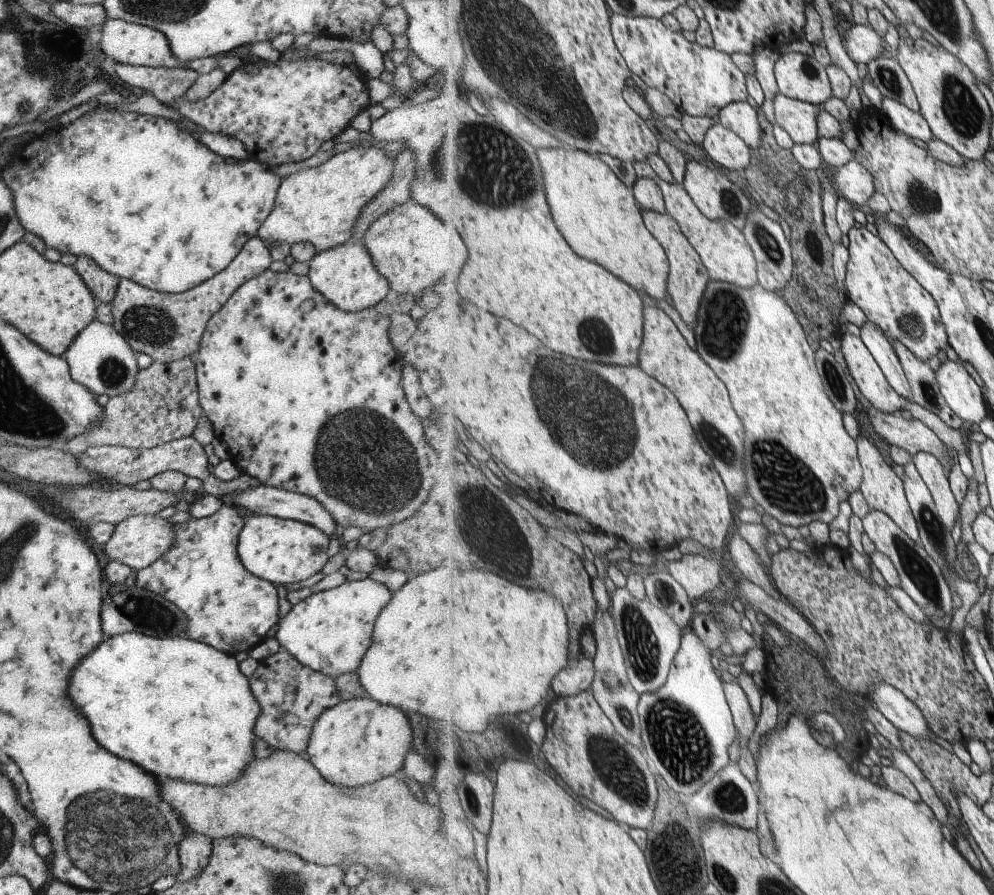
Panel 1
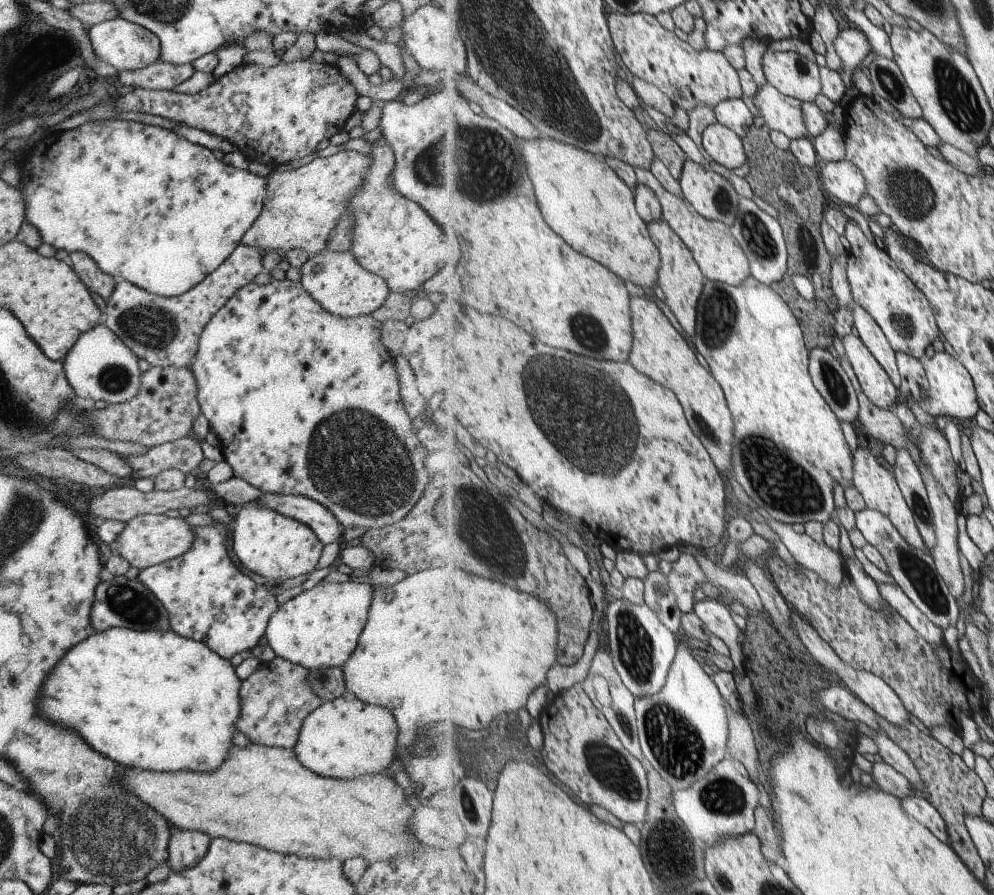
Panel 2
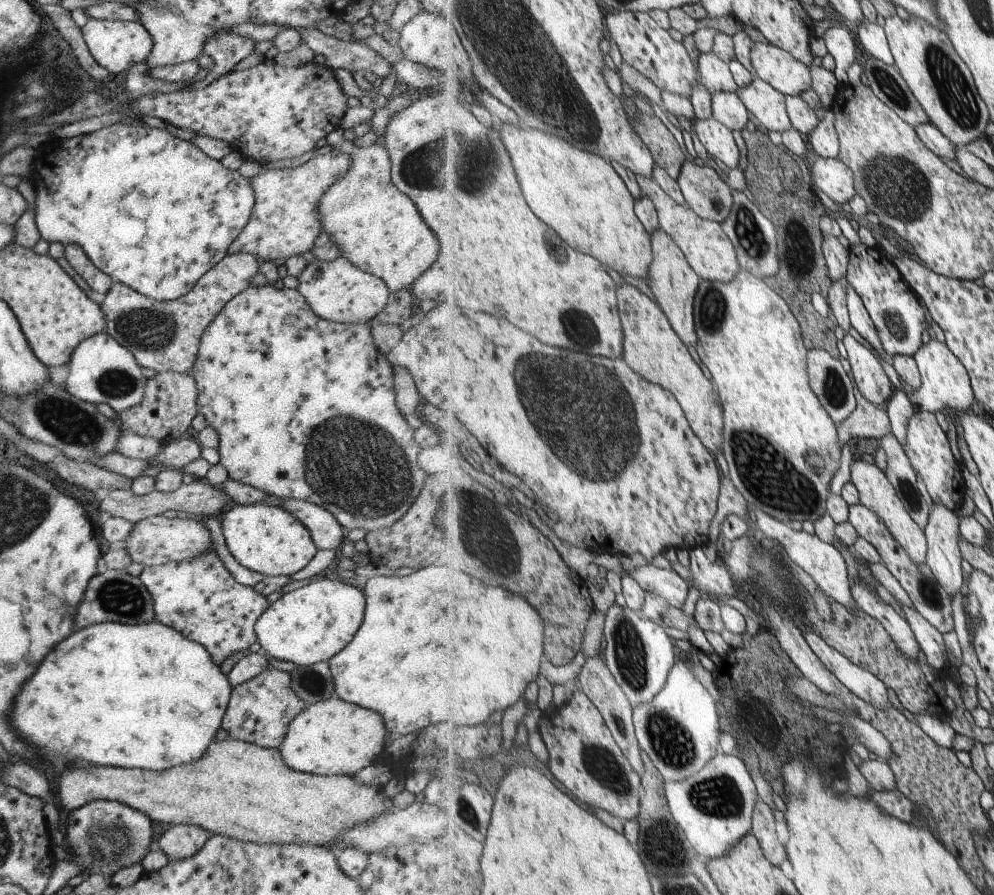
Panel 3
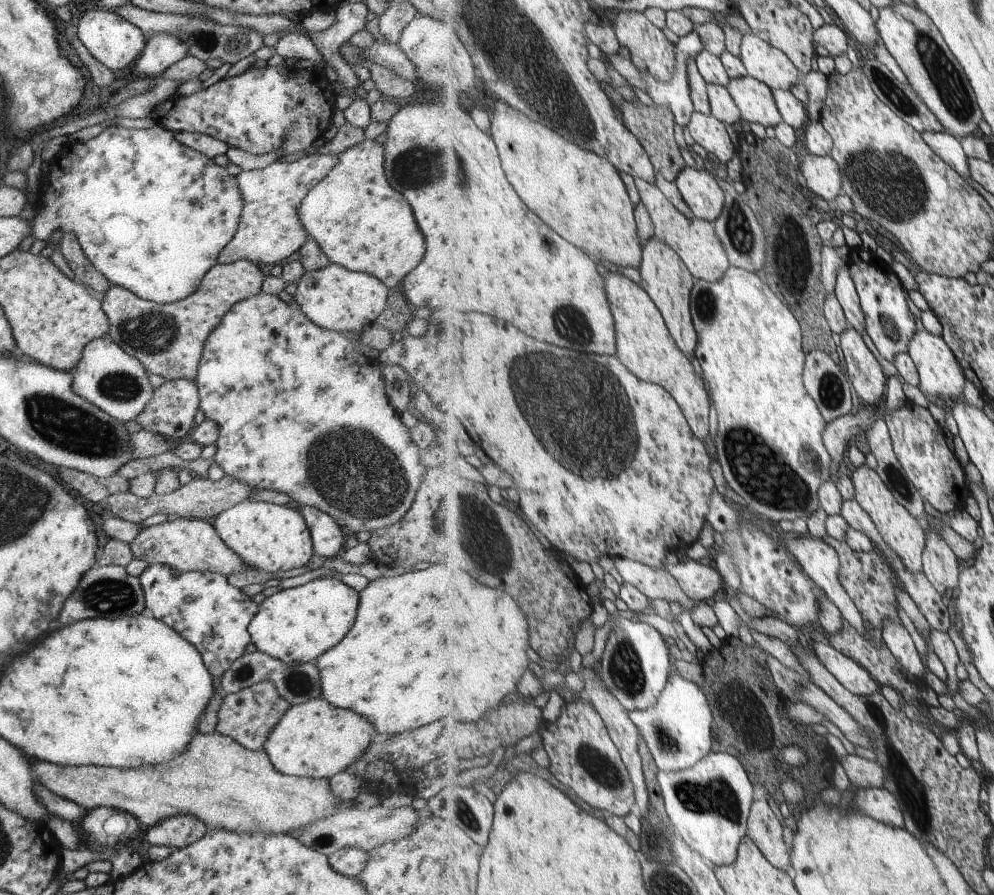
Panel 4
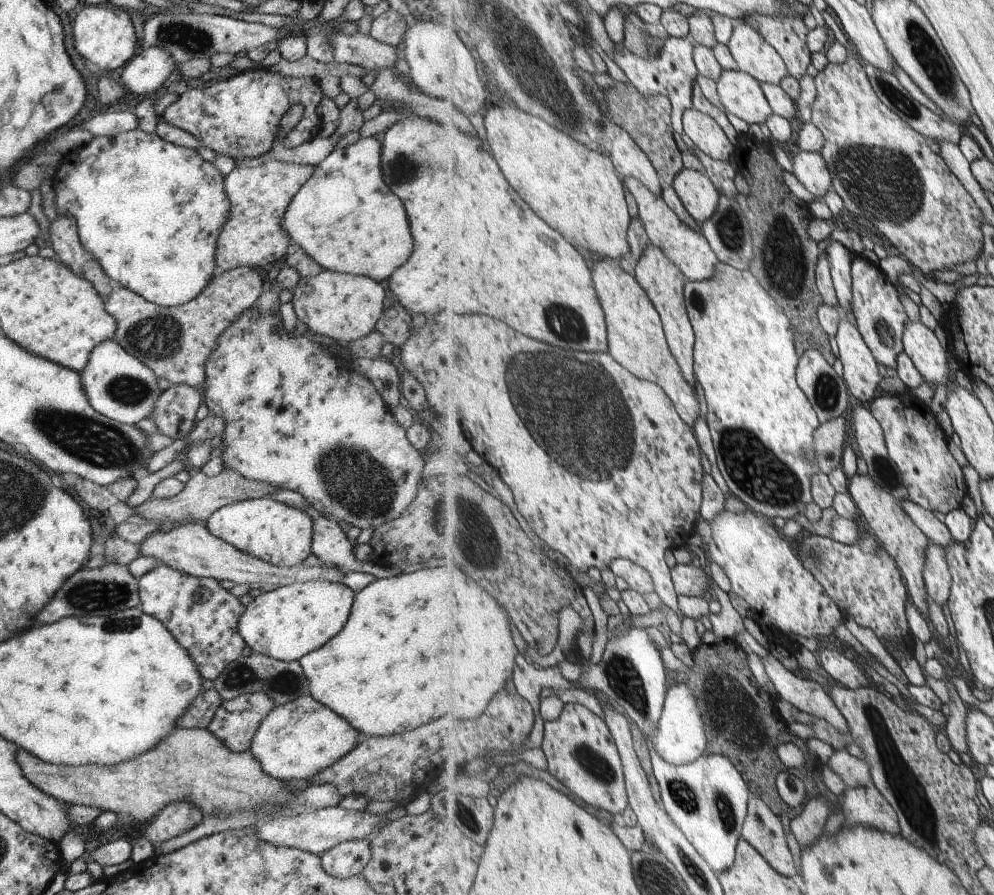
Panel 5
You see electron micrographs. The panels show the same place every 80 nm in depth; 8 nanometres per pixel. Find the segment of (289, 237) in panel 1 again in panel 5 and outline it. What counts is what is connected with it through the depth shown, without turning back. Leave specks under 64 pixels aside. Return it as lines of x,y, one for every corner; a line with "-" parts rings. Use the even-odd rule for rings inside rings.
270,161
261,166
236,167
224,175
224,189
230,200
230,216
226,217
224,226
216,242
215,264
217,270
229,270
236,266
248,266
249,268
263,268
267,264
273,264
282,260
288,252
290,244
289,235
282,229
281,221
284,217
289,201
297,194
297,191
309,180
314,173
314,166
297,163
284,163

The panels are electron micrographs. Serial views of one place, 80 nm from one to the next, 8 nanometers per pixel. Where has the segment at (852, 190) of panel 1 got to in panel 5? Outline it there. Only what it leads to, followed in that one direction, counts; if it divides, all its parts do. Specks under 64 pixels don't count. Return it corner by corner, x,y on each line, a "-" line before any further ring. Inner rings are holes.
799,151
793,155
794,176
813,194
823,199
823,196
833,190
833,174
828,162
821,153
811,151

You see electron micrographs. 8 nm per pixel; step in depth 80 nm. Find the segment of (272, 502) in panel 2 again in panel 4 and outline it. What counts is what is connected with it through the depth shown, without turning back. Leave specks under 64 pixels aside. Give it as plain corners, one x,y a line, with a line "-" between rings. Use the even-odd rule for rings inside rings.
299,505
298,511
310,534
312,552
326,556
339,557
341,547
344,546
344,537
340,526
323,511
307,505

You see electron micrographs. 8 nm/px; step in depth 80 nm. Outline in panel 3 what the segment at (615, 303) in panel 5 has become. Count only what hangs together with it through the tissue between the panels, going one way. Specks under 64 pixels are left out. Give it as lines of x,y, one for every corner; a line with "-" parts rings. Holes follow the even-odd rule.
624,284
618,291
620,315
625,333
625,360
643,378
664,386
676,394
686,412
689,424
705,446
717,454
723,448
723,406
717,386
703,374
701,366
691,356
684,340
673,328
665,311
647,294
631,285

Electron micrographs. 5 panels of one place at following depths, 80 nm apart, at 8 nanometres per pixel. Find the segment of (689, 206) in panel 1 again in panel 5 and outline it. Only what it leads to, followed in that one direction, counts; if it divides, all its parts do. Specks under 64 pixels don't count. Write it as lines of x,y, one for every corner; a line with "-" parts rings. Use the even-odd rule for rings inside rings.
625,176
625,185
635,198
638,208
639,215
646,224
646,229
650,236
651,244
661,247
665,254
668,254
673,262
680,266
680,269
686,274
686,277
691,281
706,281
712,279
716,273
716,266
721,262
717,253
713,250
712,244
709,239
705,236
704,230
702,229
703,224
698,229
690,227
682,218
665,202
663,193
657,193
650,190
648,186
645,186
644,182
637,180
637,178

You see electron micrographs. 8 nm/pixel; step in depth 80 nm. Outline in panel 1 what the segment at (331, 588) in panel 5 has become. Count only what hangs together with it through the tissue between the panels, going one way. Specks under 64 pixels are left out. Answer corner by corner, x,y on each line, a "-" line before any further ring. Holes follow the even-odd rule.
369,576
357,581
345,580
341,585
305,598
292,606
291,611
279,622
279,627
273,638
277,639
279,648
283,647
293,658
303,666
327,675
340,677
345,673
353,673
360,665
363,654
372,644
372,628
381,609
388,604
392,592
382,583

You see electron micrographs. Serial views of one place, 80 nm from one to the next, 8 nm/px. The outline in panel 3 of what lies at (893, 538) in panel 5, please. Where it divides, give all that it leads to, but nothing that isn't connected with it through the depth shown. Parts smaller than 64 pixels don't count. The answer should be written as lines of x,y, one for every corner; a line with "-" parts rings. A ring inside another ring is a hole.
855,457
851,464
851,481
855,483
860,494
861,504
874,510
889,527
897,542
919,563
923,564
928,557
928,538
926,532
915,522
912,514
909,514
902,498
898,494
896,486
890,481
885,470
881,470
877,464
867,462

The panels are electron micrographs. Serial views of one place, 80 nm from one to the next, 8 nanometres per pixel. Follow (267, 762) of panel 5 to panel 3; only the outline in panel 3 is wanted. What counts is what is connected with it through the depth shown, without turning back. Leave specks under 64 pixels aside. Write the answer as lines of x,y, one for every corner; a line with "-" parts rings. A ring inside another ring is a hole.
331,697
307,705
299,714
296,714
289,723
277,750
281,753
284,763
293,770
316,775
347,775
349,777
359,772
361,768
375,764
373,760
381,754
384,748
383,742
385,742
385,728
377,712

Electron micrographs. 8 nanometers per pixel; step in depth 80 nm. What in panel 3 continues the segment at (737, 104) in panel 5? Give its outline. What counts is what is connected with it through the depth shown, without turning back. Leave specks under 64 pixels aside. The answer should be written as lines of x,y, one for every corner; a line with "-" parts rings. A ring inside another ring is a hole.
755,78
747,88
738,88
737,94
765,129
781,134
795,129
788,111
787,95
767,81

